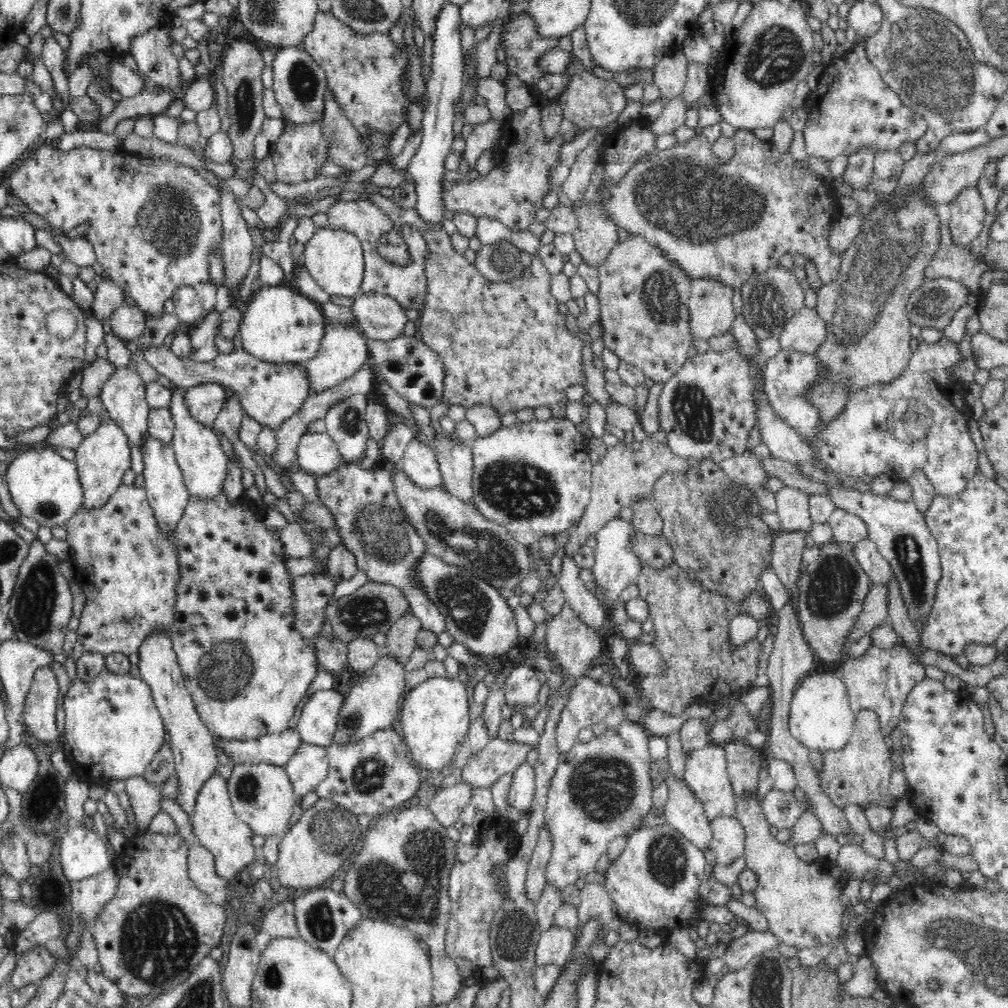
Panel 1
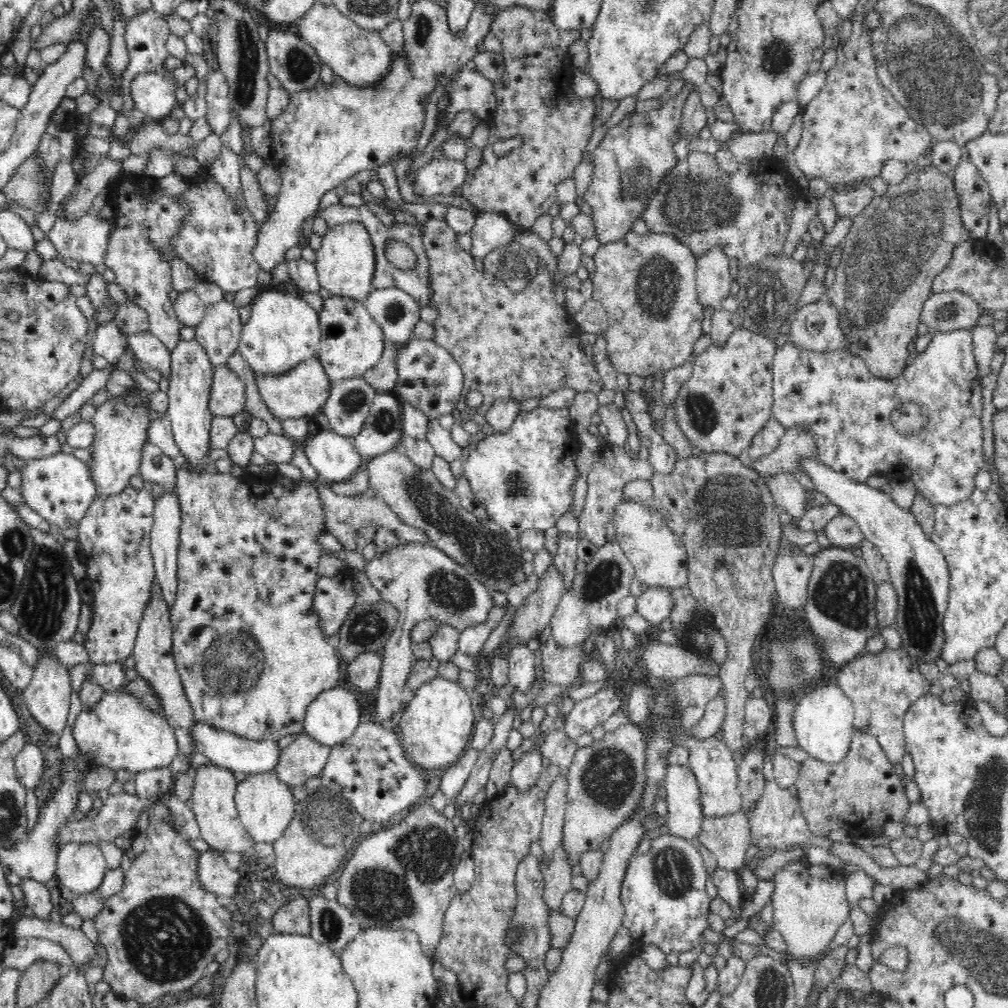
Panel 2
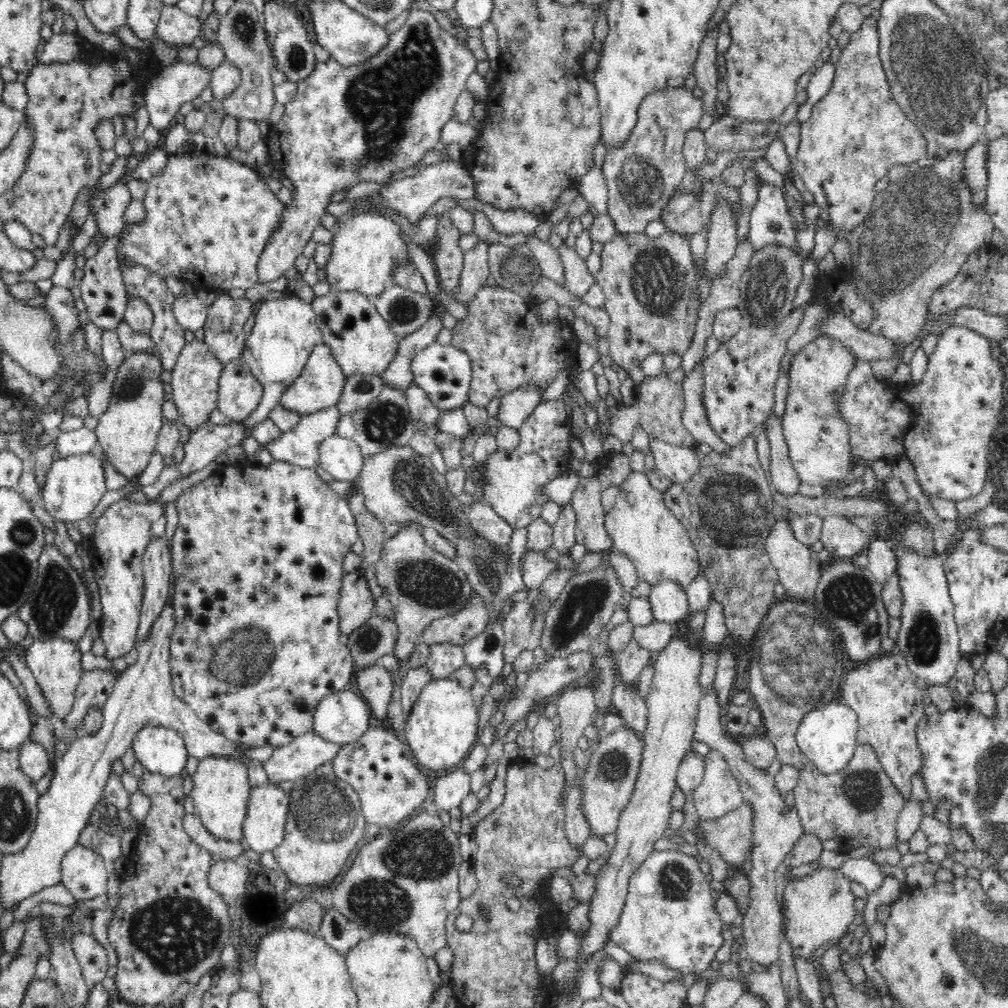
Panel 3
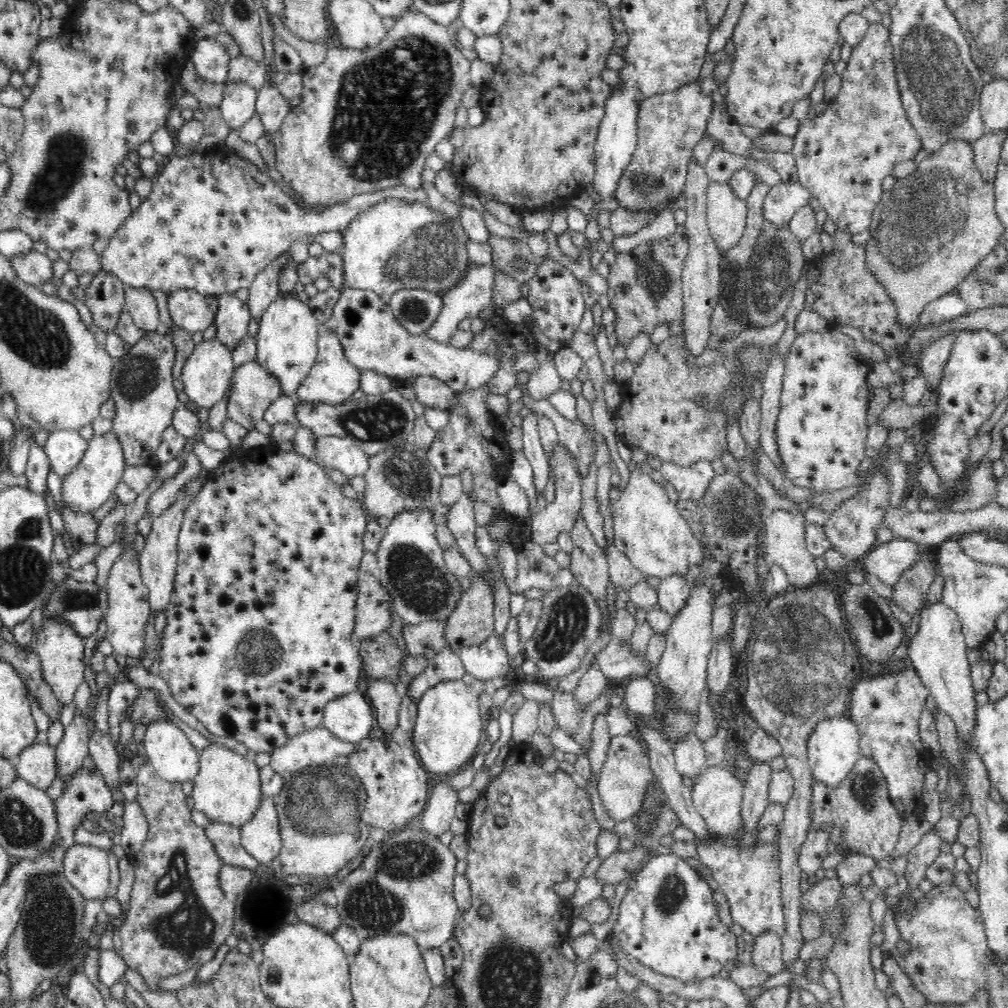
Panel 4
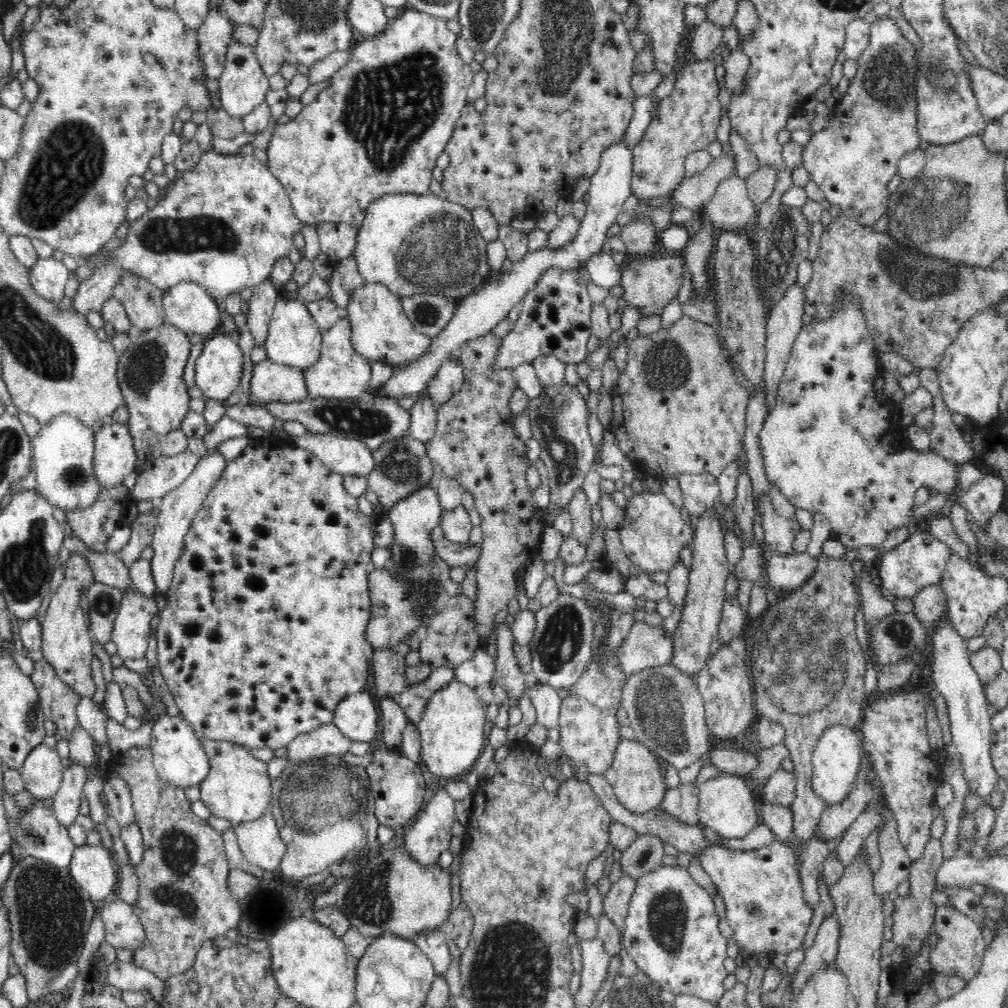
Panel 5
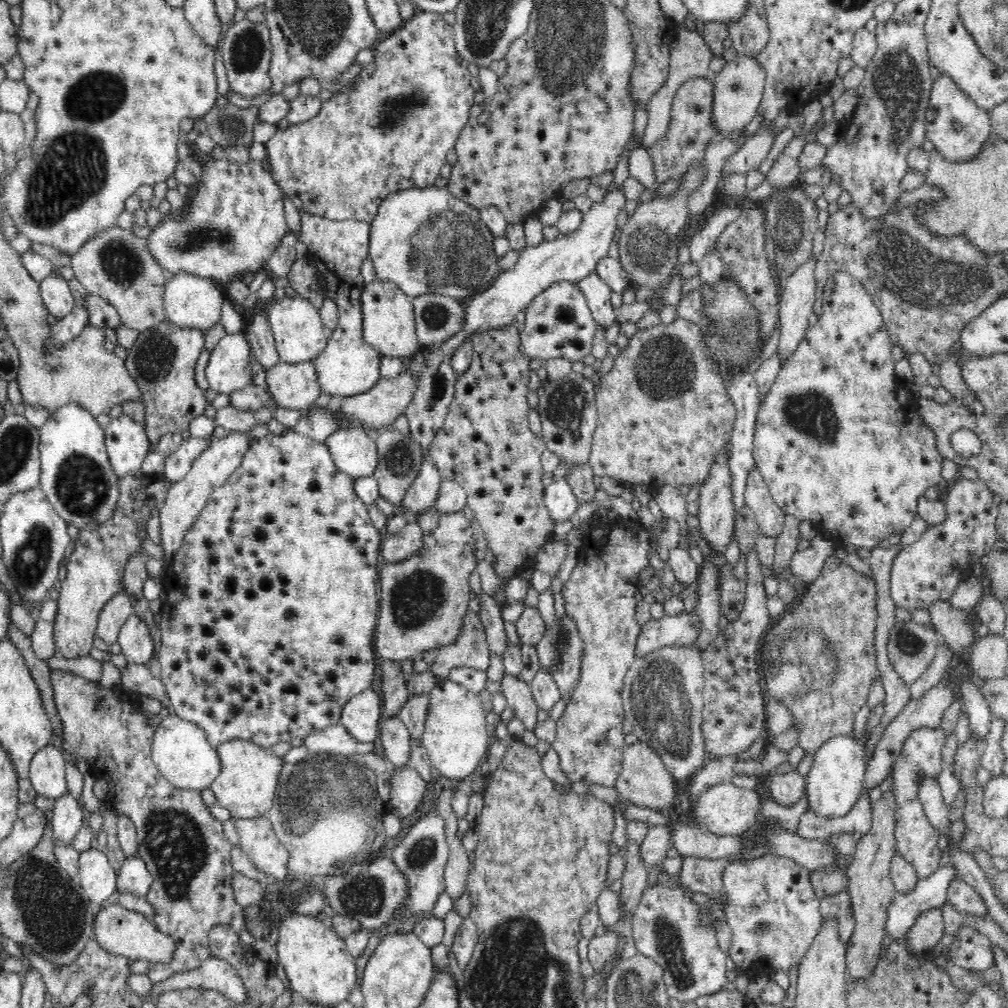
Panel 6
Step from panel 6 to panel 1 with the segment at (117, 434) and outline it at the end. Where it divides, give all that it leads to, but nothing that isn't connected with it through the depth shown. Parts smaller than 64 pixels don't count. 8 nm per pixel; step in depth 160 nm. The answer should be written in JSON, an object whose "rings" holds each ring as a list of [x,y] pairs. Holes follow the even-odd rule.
{"rings":[[[42,448],[40,451],[26,450],[18,457],[6,468],[6,476],[11,497],[14,498],[14,504],[20,508],[20,514],[34,518],[39,526],[65,527],[84,500],[75,462],[65,460],[58,452],[48,448]]]}

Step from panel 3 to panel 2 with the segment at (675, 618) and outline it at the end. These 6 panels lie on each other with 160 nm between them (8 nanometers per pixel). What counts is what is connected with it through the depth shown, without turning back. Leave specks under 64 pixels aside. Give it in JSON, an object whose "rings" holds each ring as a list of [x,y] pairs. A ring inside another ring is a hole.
{"rings":[[[651,586],[636,598],[636,611],[652,625],[658,625],[672,613],[672,597],[667,587]]]}

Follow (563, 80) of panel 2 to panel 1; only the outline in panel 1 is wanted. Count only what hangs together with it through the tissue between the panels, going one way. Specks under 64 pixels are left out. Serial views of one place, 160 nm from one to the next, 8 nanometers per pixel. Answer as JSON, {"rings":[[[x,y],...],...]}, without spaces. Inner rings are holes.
{"rings":[[[517,9],[503,22],[500,45],[506,52],[505,64],[507,72],[515,74],[526,86],[536,89],[536,84],[545,77],[544,71],[538,67],[538,58],[548,50],[556,50],[558,37],[544,38],[536,33],[536,21]],[[528,107],[523,111],[511,111],[508,120],[503,124],[501,138],[492,148],[495,165],[488,174],[480,175],[475,181],[457,183],[443,194],[445,208],[452,212],[467,212],[478,219],[487,216],[500,221],[512,230],[526,231],[528,226],[536,220],[536,211],[542,208],[544,196],[550,192],[550,168],[560,160],[560,148],[567,142],[559,134],[546,143],[540,119],[541,109]]]}

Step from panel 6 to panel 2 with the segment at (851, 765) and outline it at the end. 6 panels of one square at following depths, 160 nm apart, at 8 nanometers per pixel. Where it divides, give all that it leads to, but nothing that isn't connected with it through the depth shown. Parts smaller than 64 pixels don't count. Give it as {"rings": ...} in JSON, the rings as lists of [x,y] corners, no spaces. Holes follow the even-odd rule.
{"rings":[[[815,681],[807,686],[796,699],[793,714],[793,729],[799,747],[808,752],[809,756],[825,763],[840,762],[846,757],[857,730],[854,726],[854,709],[852,701],[843,690],[834,683],[820,685]]]}

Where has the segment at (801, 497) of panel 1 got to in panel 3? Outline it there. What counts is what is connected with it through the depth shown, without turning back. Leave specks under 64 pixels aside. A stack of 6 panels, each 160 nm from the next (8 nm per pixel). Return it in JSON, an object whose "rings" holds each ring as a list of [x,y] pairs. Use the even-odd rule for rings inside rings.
{"rings":[[[774,413],[770,414],[763,428],[765,428],[771,450],[771,462],[768,470],[770,485],[780,495],[792,496],[798,493],[801,481],[789,458],[780,417],[776,417]]]}

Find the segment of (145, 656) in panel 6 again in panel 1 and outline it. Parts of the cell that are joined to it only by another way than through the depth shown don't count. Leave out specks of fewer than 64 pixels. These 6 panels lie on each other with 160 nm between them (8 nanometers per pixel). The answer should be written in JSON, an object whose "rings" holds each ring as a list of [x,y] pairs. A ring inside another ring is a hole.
{"rings":[[[120,484],[104,506],[78,509],[64,528],[70,558],[74,558],[80,570],[90,570],[84,578],[86,586],[83,590],[88,600],[76,631],[83,649],[99,652],[104,657],[116,652],[129,655],[137,652],[152,633],[164,631],[169,634],[175,620],[175,588],[179,582],[178,542],[175,542],[175,530],[166,532],[159,529],[159,521],[148,502],[145,487]]]}

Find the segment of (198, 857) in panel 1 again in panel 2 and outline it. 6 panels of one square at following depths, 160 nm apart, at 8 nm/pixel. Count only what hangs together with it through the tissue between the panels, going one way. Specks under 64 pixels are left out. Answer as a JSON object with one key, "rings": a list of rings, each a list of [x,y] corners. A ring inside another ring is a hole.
{"rings":[[[210,850],[199,853],[198,864],[197,874],[202,889],[216,896],[224,896],[220,900],[232,898],[241,878],[239,872],[229,868],[224,857]]]}

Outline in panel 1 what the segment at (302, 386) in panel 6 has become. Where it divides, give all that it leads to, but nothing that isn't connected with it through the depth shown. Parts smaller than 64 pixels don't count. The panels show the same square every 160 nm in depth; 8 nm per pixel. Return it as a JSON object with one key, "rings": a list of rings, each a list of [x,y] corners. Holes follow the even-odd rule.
{"rings":[[[218,382],[207,383],[186,390],[184,402],[188,412],[198,423],[212,429],[217,414],[220,414],[224,407],[229,391]]]}

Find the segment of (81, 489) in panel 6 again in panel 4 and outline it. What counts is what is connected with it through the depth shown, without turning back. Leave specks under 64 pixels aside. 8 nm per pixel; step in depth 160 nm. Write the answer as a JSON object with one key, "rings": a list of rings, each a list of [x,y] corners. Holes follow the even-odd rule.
{"rings":[[[58,429],[52,431],[43,447],[50,471],[61,479],[73,472],[73,468],[81,462],[87,449],[87,440],[75,429]]]}

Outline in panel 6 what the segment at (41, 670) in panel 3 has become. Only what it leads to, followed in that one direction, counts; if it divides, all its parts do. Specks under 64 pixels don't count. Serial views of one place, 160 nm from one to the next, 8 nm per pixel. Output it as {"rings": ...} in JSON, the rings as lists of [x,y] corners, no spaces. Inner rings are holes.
{"rings":[[[126,476],[118,482],[118,485],[120,485],[120,496],[118,496],[116,510],[114,510],[112,518],[98,522],[96,526],[89,527],[88,530],[78,530],[79,535],[67,564],[66,578],[60,584],[59,597],[56,600],[57,613],[53,623],[53,637],[54,643],[56,643],[57,657],[70,660],[89,654],[89,650],[94,646],[98,614],[114,594],[123,592],[124,566],[128,564],[128,558],[140,550],[144,552],[138,532],[145,530],[150,512],[162,505],[172,484],[168,483],[166,479],[162,479],[161,476],[143,476],[141,478]]]}

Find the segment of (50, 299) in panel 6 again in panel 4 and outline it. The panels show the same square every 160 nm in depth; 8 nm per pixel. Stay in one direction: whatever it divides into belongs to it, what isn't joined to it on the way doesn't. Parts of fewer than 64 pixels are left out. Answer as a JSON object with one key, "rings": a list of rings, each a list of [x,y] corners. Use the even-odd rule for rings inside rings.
{"rings":[[[32,250],[28,254],[16,254],[9,259],[16,275],[25,283],[32,285],[43,285],[50,282],[54,277],[52,271],[52,260],[39,251]]]}

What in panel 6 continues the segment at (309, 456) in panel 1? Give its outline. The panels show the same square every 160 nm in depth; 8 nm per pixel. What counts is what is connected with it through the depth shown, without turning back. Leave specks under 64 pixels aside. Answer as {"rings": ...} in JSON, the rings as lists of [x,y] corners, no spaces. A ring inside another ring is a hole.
{"rings":[[[360,426],[341,428],[324,440],[336,467],[352,479],[373,476],[378,467],[374,434]]]}

